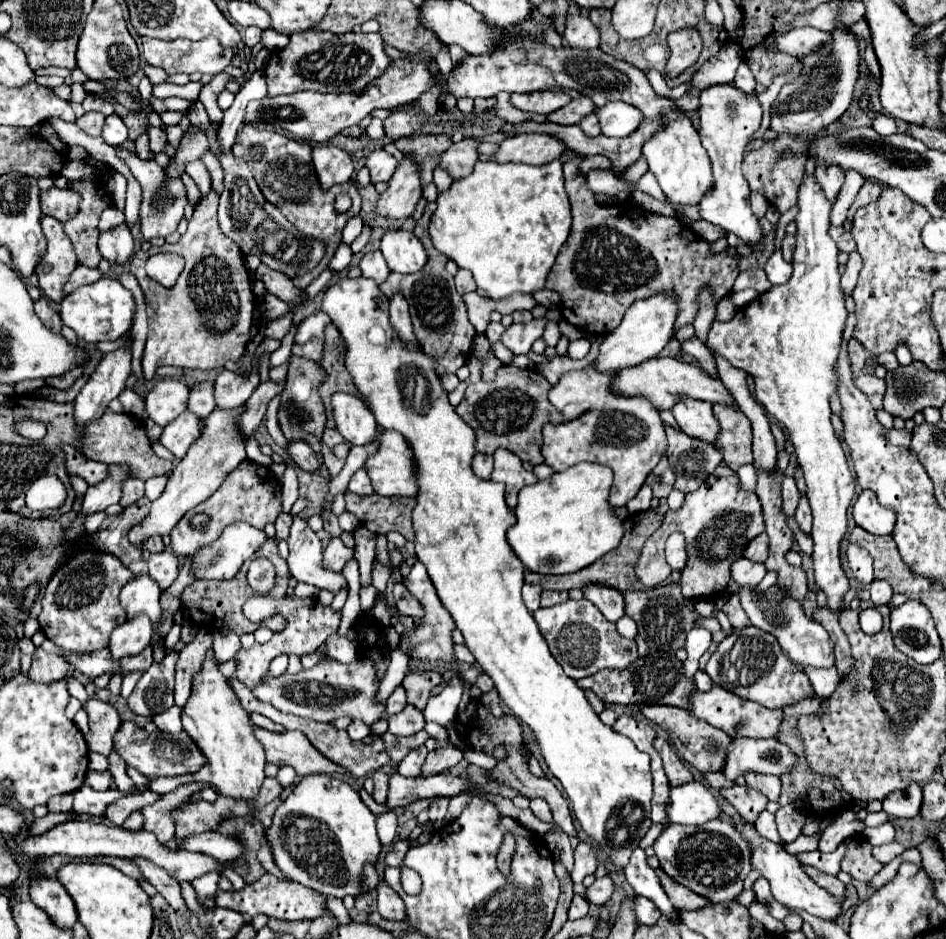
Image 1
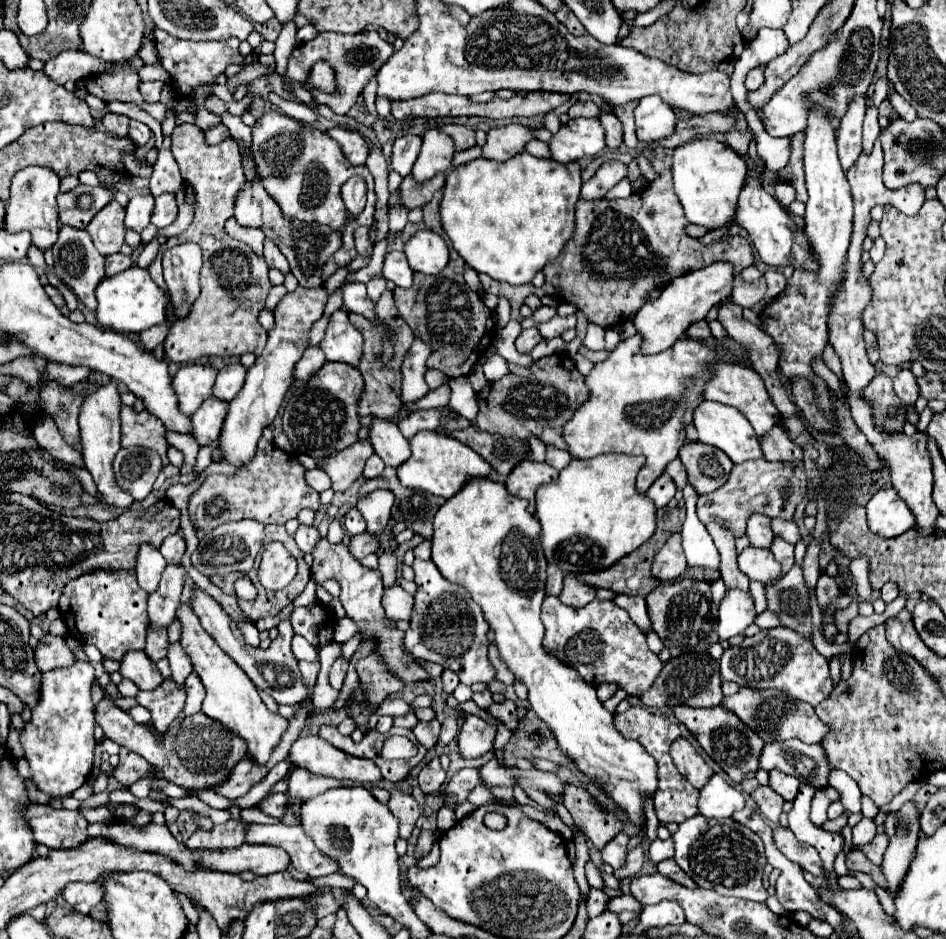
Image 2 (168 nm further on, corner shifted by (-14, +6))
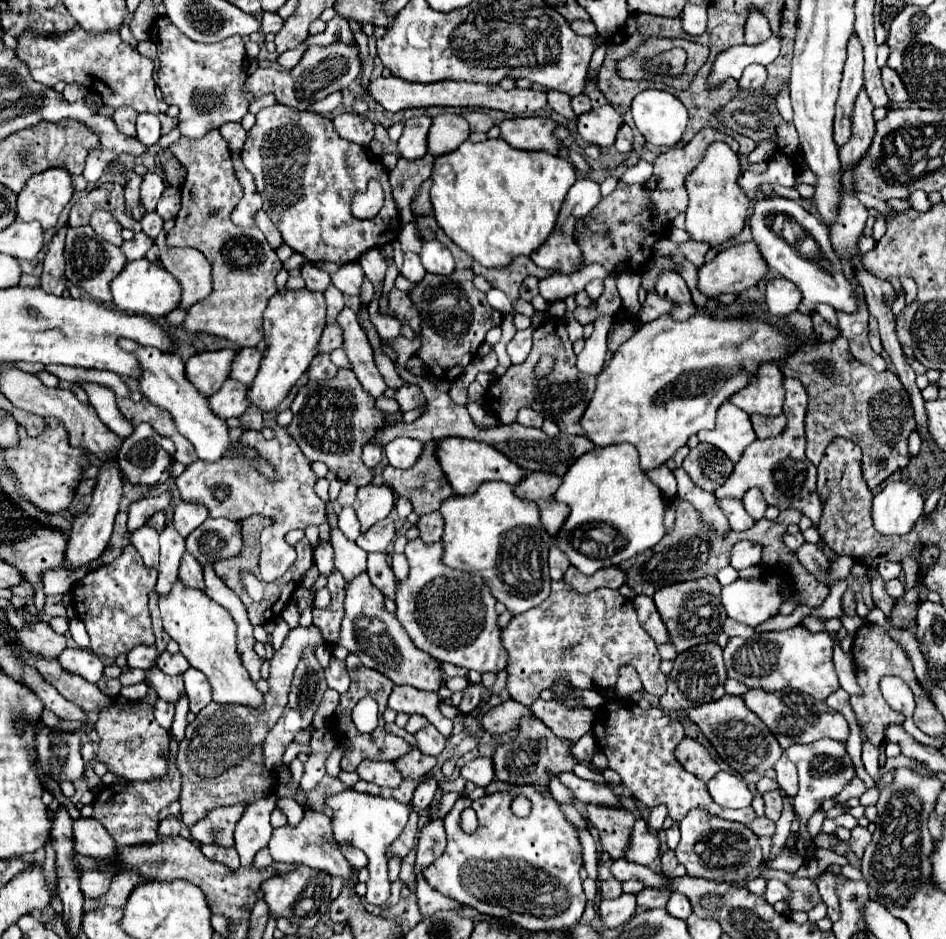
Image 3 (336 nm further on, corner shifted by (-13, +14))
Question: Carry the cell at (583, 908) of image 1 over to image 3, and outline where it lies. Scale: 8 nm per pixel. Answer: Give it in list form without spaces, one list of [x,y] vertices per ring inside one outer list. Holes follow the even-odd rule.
[[[609,879],[601,883],[601,893],[603,893],[603,899],[617,899],[623,893],[623,889],[617,879]]]

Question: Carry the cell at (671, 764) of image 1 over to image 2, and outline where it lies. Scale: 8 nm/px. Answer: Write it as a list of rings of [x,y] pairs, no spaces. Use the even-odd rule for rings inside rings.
[[[678,737],[678,739],[672,743],[670,755],[672,755],[674,765],[678,767],[678,771],[680,771],[696,789],[702,789],[704,783],[708,781],[708,777],[714,773],[714,771],[708,767],[708,763],[702,759],[702,755],[700,755],[684,737]]]

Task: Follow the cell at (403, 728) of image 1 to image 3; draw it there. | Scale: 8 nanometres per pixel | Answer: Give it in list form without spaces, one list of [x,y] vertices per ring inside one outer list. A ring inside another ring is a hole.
[[[427,725],[421,731],[417,731],[415,739],[417,739],[417,749],[423,751],[425,755],[433,755],[435,757],[445,747],[445,737],[441,737],[433,725]]]

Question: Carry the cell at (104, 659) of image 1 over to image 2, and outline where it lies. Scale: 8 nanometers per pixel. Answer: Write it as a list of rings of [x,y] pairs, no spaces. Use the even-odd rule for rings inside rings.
[[[128,651],[120,661],[120,675],[134,681],[140,689],[154,689],[162,683],[162,675],[144,651]]]

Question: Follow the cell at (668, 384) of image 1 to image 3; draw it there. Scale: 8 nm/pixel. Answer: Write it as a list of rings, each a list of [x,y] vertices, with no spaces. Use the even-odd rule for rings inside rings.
[[[765,363],[759,367],[759,377],[751,379],[749,385],[735,393],[729,401],[749,415],[779,415],[785,401],[783,379],[785,377],[775,363]]]

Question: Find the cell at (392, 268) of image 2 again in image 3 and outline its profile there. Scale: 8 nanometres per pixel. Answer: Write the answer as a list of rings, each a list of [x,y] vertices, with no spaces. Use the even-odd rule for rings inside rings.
[[[405,253],[405,255],[403,255],[403,271],[401,271],[401,273],[403,273],[403,277],[407,277],[409,281],[419,283],[419,281],[425,277],[427,271],[423,269],[417,253]]]

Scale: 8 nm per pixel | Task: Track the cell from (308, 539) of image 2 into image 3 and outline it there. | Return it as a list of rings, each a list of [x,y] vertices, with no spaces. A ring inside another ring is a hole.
[[[321,541],[313,553],[313,559],[315,559],[315,565],[319,569],[321,575],[329,577],[333,571],[335,571],[335,563],[333,563],[333,547],[331,543],[325,543]]]

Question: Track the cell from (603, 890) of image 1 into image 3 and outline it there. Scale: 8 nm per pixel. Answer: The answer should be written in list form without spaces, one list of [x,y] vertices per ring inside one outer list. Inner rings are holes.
[[[657,805],[657,807],[653,807],[653,809],[651,809],[651,815],[649,815],[649,819],[647,819],[649,829],[661,829],[665,817],[667,817],[667,805]]]

